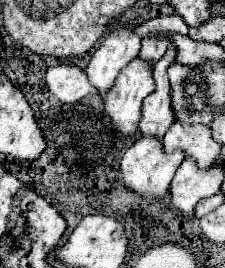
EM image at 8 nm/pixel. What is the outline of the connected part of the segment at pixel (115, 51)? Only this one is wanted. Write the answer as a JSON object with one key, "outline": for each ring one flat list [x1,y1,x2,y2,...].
{"outline":[[116,23,116,27,102,39,86,67,90,83,100,91,100,97,106,97,118,73,140,53,142,37,134,33,134,27,136,25]]}

